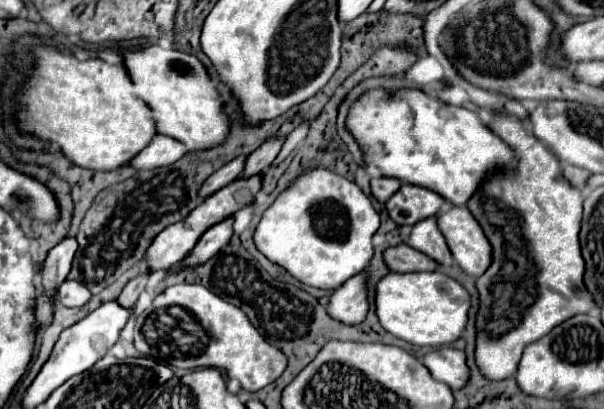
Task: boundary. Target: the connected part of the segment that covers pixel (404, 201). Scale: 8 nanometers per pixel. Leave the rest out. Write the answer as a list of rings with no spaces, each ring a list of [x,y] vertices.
[[[402,184],[398,192],[386,202],[386,210],[398,226],[412,226],[428,216],[438,214],[442,204],[444,198],[434,194],[432,190],[422,186]]]

